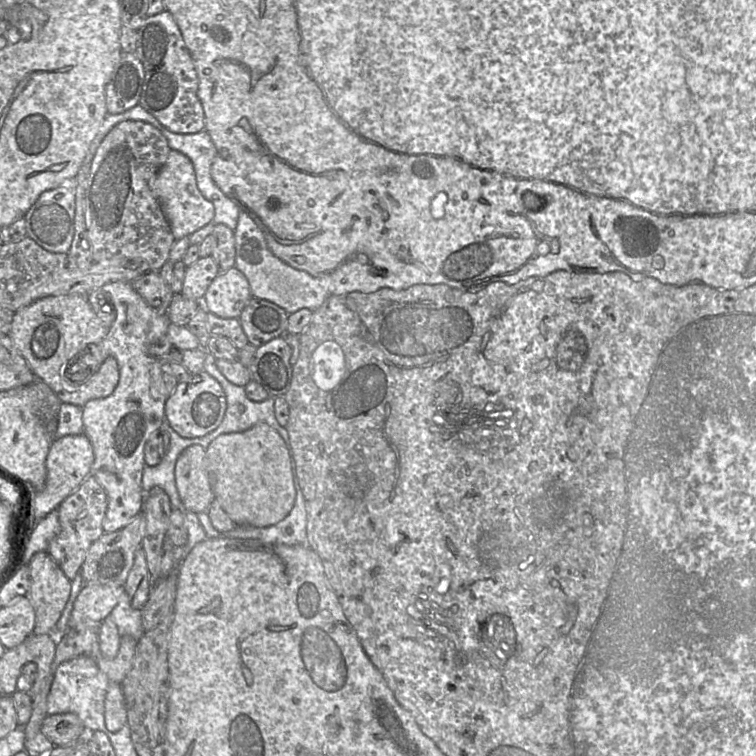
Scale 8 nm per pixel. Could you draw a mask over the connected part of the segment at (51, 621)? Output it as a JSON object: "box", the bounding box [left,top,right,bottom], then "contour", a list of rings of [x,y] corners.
{"box":[27,551,72,634],"contour":[[[47,551],[37,553],[28,566],[30,587],[27,597],[36,615],[33,634],[52,634],[68,602],[72,581]]]}

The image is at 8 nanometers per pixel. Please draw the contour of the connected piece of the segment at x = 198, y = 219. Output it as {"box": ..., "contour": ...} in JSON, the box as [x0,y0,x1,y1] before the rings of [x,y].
{"box":[150,150,214,240],"contour":[[[170,150],[163,166],[151,177],[150,188],[159,201],[176,240],[188,237],[213,221],[214,206],[199,191],[193,164],[184,154]]]}

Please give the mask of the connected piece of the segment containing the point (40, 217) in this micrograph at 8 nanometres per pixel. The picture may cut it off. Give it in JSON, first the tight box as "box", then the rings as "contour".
{"box":[22,178,76,254],"contour":[[[76,178],[44,191],[22,217],[27,237],[50,252],[67,254],[75,234],[76,191]]]}

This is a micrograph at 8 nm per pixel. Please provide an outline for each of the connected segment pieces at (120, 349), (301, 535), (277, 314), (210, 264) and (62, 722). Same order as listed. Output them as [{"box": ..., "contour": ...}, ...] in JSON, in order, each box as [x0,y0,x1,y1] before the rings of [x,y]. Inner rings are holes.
[{"box":[82,282,170,533],"contour":[[[112,282],[101,289],[111,301],[116,316],[107,336],[100,343],[88,347],[95,353],[98,365],[108,355],[116,359],[119,382],[111,395],[90,400],[82,407],[82,420],[84,434],[94,451],[90,476],[104,488],[108,497],[103,530],[104,533],[113,533],[128,526],[143,511],[147,496],[142,488],[142,474],[146,466],[144,448],[151,435],[160,431],[169,397],[162,365],[159,359],[148,353],[148,348],[165,334],[170,320],[164,311],[150,306],[131,283]],[[101,349],[106,352],[100,352]]]},{"box":[198,463,307,545],"contour":[[[292,463],[292,476],[296,489],[296,499],[290,513],[280,522],[268,527],[235,526],[228,532],[218,532],[214,529],[207,512],[198,515],[208,538],[225,537],[239,539],[255,539],[266,544],[307,545],[307,513],[302,491]]]},{"box":[238,297,289,348],"contour":[[[252,297],[238,320],[248,343],[256,348],[287,332],[289,314],[276,304]]]},{"box":[181,257,220,301],"contour":[[[200,257],[186,268],[181,295],[193,301],[202,301],[209,285],[220,273],[214,259]]]},{"box":[41,713,88,747],"contour":[[[73,713],[47,715],[41,731],[55,747],[75,744],[88,733],[82,721]]]}]

